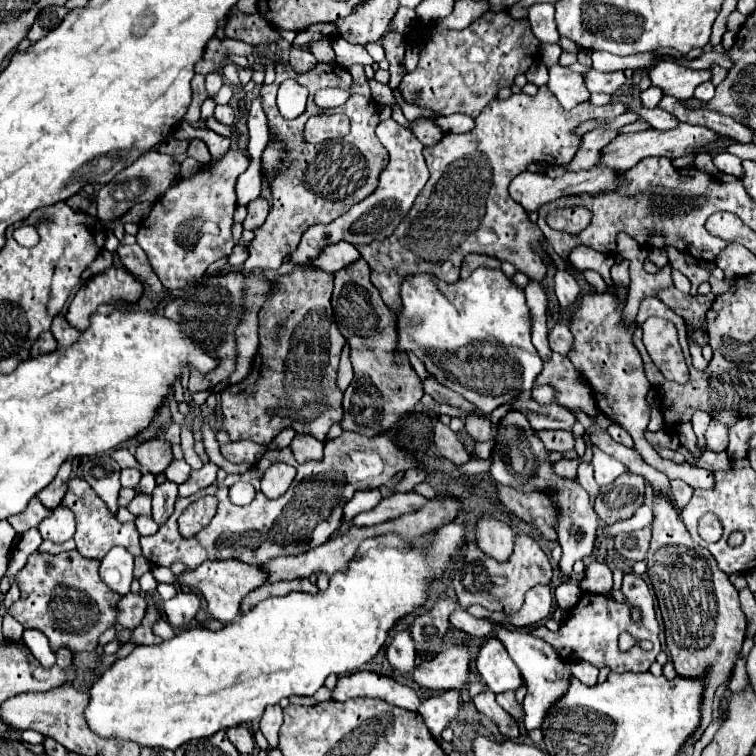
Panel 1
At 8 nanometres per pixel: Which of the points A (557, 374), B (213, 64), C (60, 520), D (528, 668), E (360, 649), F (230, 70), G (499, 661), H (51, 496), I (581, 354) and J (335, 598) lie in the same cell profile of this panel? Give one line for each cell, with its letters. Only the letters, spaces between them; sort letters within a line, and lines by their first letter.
A
B
C
D
E J
F
G
H
I

